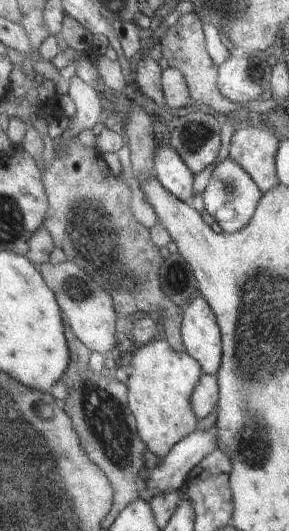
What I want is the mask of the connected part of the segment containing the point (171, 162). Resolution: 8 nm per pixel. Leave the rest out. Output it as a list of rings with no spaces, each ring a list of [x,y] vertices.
[[[172,147],[162,149],[155,157],[154,175],[180,201],[191,202],[194,197],[194,175]]]

